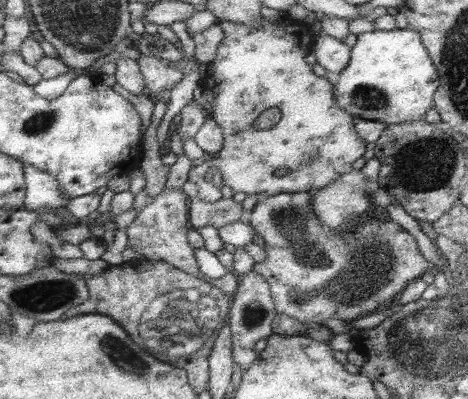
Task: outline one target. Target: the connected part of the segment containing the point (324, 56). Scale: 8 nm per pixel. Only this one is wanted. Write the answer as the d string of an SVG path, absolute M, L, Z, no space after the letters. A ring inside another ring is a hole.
M322 33L315 39L312 52L316 62L325 68L329 77L335 79L349 66L352 48L345 42Z

